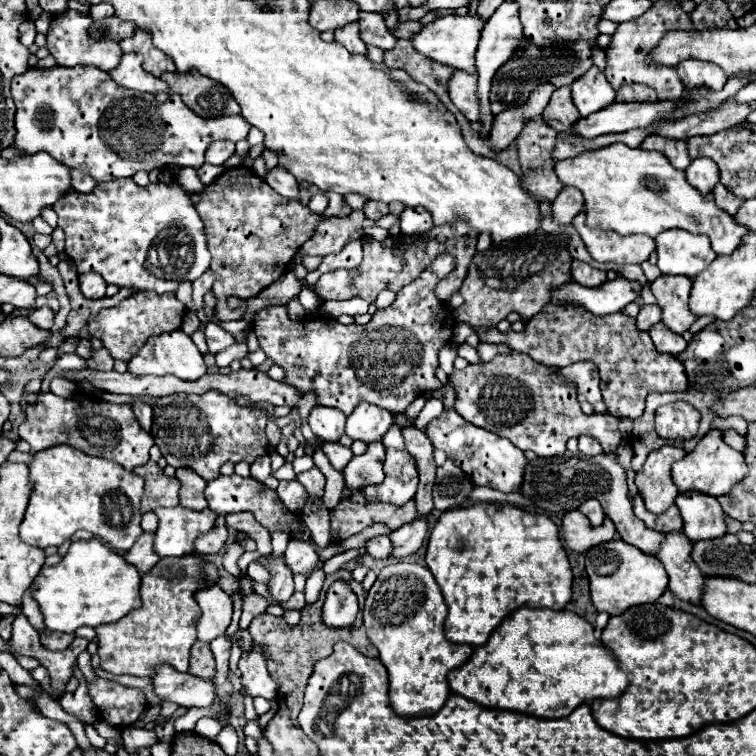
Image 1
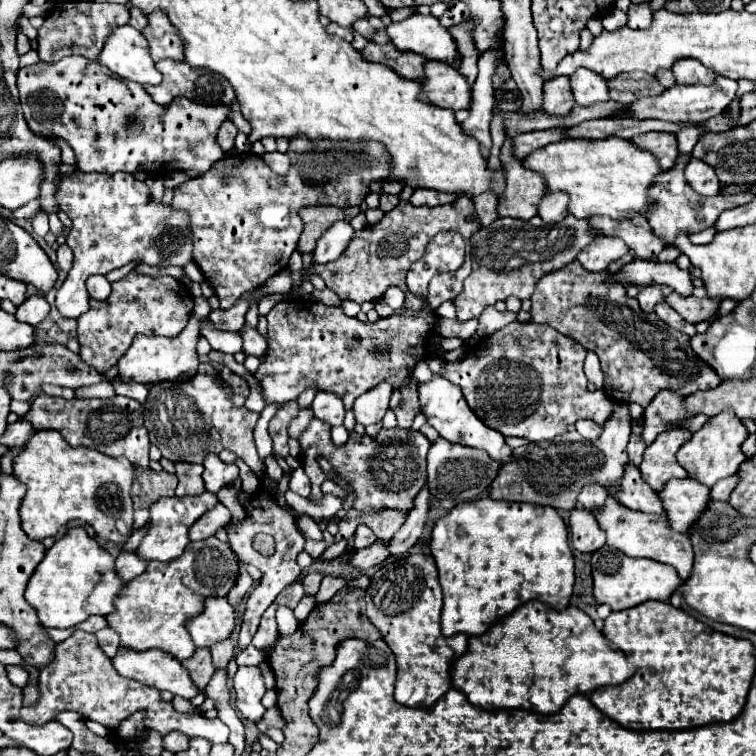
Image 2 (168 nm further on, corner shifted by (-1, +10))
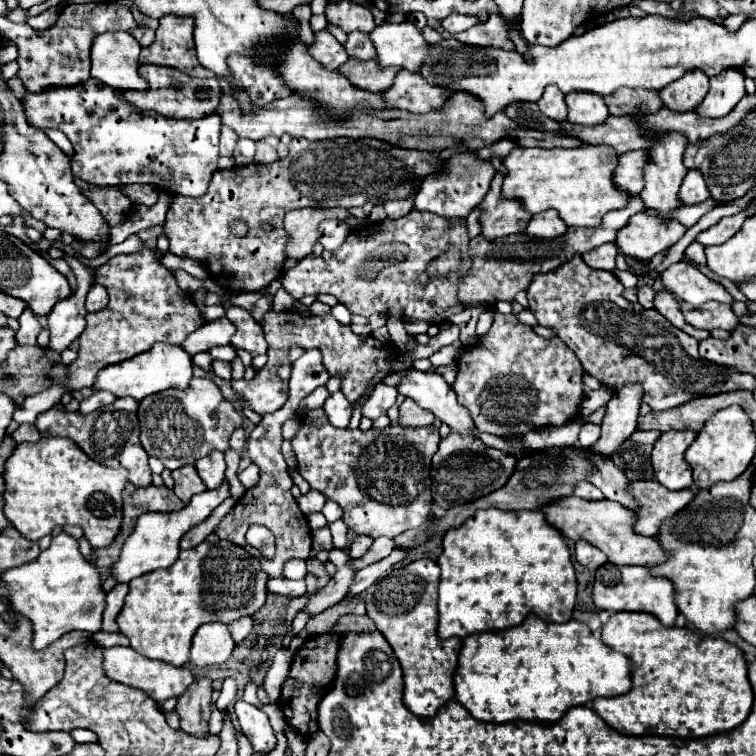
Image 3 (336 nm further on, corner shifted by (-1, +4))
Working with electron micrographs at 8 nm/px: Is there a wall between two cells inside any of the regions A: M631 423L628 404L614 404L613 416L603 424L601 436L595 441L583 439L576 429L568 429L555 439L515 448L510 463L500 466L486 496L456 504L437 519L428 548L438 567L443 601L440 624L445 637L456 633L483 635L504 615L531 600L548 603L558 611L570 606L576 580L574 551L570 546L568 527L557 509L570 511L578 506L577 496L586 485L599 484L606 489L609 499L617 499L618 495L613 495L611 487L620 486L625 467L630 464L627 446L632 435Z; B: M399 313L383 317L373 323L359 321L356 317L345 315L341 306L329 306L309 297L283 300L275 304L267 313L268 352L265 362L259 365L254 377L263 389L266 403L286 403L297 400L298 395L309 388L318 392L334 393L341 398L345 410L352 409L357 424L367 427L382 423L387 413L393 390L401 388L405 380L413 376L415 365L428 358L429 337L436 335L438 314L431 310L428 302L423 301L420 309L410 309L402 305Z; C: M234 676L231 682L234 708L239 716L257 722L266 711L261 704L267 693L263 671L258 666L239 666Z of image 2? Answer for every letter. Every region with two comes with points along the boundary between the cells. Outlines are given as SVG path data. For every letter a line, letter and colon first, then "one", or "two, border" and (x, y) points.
A: two, border (487, 495), (501, 500), (548, 505), (556, 510)
B: two, border (394, 389), (386, 380), (382, 380), (374, 387), (363, 392), (353, 402), (352, 408)
C: one

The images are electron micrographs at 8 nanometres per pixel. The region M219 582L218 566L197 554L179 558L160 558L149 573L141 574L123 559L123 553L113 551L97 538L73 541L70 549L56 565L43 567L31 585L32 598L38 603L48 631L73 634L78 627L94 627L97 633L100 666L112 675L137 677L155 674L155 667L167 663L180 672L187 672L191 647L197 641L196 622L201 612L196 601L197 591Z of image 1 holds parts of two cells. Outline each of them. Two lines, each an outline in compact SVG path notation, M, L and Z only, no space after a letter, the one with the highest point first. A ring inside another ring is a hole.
M93 538L88 541L73 541L59 563L41 569L31 585L31 590L32 598L40 607L47 630L73 634L78 627L87 625L87 627L96 628L107 623L114 623L123 619L130 611L139 609L142 606L140 585L141 574L136 567L123 559L123 553L113 551L106 543Z
M197 554L179 558L160 558L149 573L141 576L142 606L114 623L107 623L95 628L97 633L98 654L100 666L112 675L131 675L137 677L155 674L155 667L167 663L168 666L180 672L187 672L191 647L197 641L196 622L201 612L196 601L197 591L210 588L219 582L218 566L208 560L201 559Z

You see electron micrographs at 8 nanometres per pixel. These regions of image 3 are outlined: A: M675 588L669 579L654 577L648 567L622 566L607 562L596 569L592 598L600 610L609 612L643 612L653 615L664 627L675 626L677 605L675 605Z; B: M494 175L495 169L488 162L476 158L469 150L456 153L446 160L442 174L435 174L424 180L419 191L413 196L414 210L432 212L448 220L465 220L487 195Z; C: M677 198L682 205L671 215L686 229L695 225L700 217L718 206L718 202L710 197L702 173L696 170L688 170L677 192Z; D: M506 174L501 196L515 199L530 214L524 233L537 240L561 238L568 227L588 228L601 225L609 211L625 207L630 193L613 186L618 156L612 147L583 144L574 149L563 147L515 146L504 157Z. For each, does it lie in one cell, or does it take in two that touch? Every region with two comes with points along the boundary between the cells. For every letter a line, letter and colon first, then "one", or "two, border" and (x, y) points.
A: one
B: one
C: two, border (710, 197), (697, 203), (682, 204)
D: two, border (531, 216), (541, 211), (553, 209), (568, 226)

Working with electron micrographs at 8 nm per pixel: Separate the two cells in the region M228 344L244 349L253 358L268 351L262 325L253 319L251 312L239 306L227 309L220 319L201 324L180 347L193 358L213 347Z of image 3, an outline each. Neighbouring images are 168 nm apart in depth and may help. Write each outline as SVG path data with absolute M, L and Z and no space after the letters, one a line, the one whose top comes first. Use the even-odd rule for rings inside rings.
M232 306L226 310L224 317L236 324L236 332L230 341L231 345L244 349L253 358L267 353L268 345L262 325L253 319L251 312L239 306Z
M222 316L220 319L201 324L201 327L185 338L180 347L193 358L197 354L208 352L213 347L230 344L235 332L236 324Z

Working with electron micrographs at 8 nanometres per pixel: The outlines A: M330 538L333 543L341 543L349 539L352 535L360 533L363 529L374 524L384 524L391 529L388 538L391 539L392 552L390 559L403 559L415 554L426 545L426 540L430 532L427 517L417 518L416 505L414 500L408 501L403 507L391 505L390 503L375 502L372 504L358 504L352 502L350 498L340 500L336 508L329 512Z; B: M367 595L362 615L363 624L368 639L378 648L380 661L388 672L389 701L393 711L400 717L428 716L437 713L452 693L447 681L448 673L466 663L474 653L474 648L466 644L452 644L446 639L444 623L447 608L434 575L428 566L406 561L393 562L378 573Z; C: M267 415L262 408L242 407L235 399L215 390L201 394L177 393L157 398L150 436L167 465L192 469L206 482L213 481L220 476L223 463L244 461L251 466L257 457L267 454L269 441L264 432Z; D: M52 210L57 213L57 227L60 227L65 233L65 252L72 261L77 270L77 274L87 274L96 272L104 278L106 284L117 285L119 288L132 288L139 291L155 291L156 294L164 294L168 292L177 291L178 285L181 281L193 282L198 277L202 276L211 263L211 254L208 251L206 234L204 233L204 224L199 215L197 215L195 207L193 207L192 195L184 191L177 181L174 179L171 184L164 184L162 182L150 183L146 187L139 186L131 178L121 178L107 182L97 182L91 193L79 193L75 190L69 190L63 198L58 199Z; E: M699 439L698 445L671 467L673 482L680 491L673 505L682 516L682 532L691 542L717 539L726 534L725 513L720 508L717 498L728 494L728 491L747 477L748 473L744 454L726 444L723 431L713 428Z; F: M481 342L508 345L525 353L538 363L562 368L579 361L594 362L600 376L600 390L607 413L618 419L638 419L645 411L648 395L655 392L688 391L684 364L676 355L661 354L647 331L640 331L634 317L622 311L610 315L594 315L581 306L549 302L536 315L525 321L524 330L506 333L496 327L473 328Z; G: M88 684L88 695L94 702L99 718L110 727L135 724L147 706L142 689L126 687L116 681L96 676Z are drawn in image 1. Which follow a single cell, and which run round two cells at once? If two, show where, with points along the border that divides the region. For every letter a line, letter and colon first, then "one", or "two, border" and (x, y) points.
A: two, border (416, 518), (404, 524), (392, 531)
B: one
C: one
D: one
E: two, border (680, 492), (695, 489), (716, 498)
F: one
G: one

